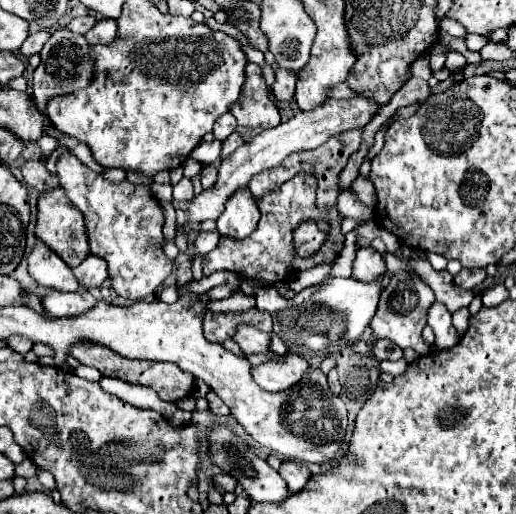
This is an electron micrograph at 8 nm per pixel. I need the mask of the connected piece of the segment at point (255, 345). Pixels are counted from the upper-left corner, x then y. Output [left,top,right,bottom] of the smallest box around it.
[232,325,268,353]

